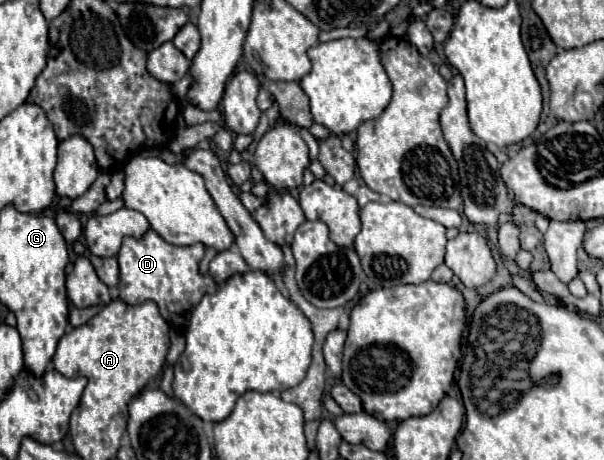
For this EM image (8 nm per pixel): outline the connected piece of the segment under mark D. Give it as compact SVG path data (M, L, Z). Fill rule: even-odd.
M149 229L141 237L125 237L123 245L117 253L119 259L119 299L129 305L137 305L143 301L155 301L159 305L161 315L173 327L183 331L189 323L191 311L197 307L205 293L215 293L217 285L211 277L199 273L199 261L203 259L205 245L195 243L187 247L177 247L163 241L153 229Z

